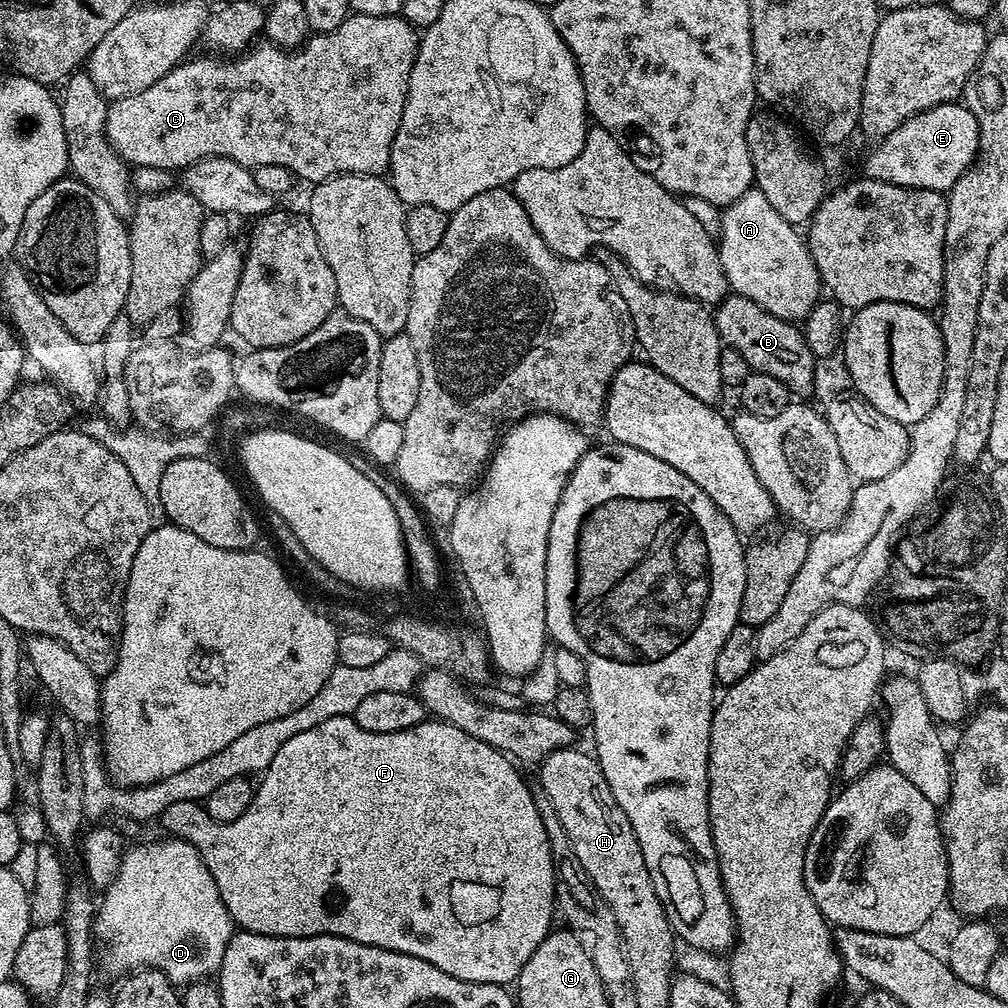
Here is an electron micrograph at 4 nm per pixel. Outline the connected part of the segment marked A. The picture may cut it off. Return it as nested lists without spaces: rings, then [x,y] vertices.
[[[754,186],[723,209],[718,247],[728,287],[735,295],[758,302],[762,310],[783,320],[803,322],[820,303],[822,285],[805,237],[796,232],[799,232],[797,225],[786,222],[770,206],[766,194]]]

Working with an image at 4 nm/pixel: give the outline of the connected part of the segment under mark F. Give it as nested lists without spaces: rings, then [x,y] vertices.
[[[339,716],[338,718],[326,718],[326,722],[318,722],[318,726],[310,726],[310,730],[302,730],[302,734],[294,734],[294,738],[290,738],[290,742],[282,745],[282,750],[278,750],[278,754],[274,754],[274,762],[270,762],[270,766],[264,769],[259,777],[260,785],[259,782],[255,785],[249,808],[240,818],[235,818],[234,821],[225,824],[216,823],[208,816],[203,803],[187,800],[186,802],[170,802],[170,806],[166,806],[166,810],[162,810],[158,824],[168,831],[165,833],[169,837],[187,840],[198,850],[198,854],[206,862],[206,870],[210,870],[210,874],[214,878],[214,886],[218,886],[218,894],[222,894],[222,902],[237,929],[267,936],[337,936],[354,942],[362,942],[366,946],[385,948],[391,952],[401,952],[410,954],[414,958],[422,958],[426,962],[430,962],[430,966],[438,966],[438,970],[442,970],[462,982],[508,986],[511,985],[511,980],[513,983],[519,977],[522,966],[526,966],[526,962],[530,962],[530,954],[534,954],[534,950],[538,950],[541,942],[548,937],[548,933],[553,931],[552,912],[554,916],[557,911],[556,875],[550,854],[550,842],[546,838],[546,826],[542,826],[542,814],[538,814],[533,789],[528,789],[528,784],[520,777],[519,770],[521,771],[503,752],[491,748],[489,744],[478,738],[470,738],[470,734],[466,734],[466,730],[458,730],[458,726],[445,724],[435,718],[425,719],[424,723],[414,726],[410,730],[398,730],[398,734],[374,734],[370,730],[362,730],[362,726],[358,726],[358,722],[352,716]]]

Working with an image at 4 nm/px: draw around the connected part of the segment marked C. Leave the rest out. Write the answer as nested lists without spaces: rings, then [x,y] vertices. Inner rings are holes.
[[[349,14],[346,22],[338,26],[333,32],[318,32],[309,35],[308,39],[295,50],[285,50],[271,42],[256,42],[247,50],[233,55],[223,64],[223,59],[215,55],[200,56],[197,60],[185,59],[171,68],[154,86],[146,86],[138,94],[130,94],[126,98],[111,101],[106,118],[106,134],[113,150],[132,166],[142,168],[167,168],[169,170],[183,170],[195,160],[205,160],[208,156],[225,156],[238,162],[244,168],[258,166],[286,166],[286,170],[293,177],[301,176],[309,180],[309,185],[321,184],[332,176],[339,176],[346,172],[357,172],[367,176],[379,176],[388,172],[388,163],[392,153],[394,134],[398,134],[398,126],[402,122],[402,110],[406,106],[406,94],[410,86],[410,70],[414,70],[416,55],[420,49],[421,33],[403,15],[394,16],[361,16]]]

